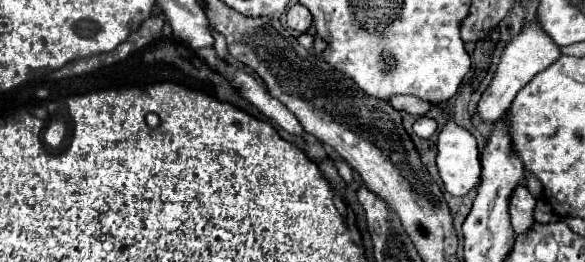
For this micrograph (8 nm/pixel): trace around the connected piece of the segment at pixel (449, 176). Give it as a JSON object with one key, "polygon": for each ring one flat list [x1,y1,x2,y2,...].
{"polygon":[[450,117,440,131,436,163,450,195,468,195,480,185,482,165,476,139]]}

